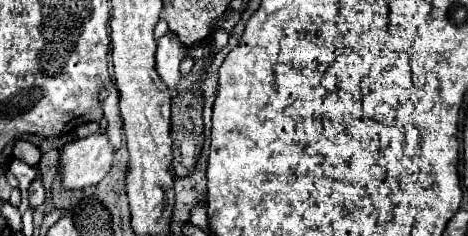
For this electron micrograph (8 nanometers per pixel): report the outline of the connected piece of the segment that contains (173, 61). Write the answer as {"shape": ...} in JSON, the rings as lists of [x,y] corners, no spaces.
{"shape":[[[167,31],[159,41],[157,41],[157,73],[165,81],[169,89],[175,89],[175,83],[179,81],[179,65],[187,53],[187,47],[175,37],[175,33]]]}

